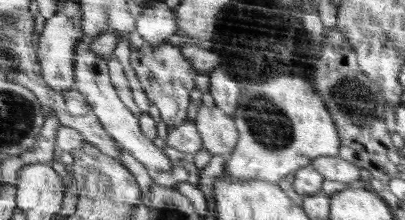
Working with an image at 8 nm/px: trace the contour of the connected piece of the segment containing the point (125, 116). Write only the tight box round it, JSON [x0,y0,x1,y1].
[74,38,172,175]

